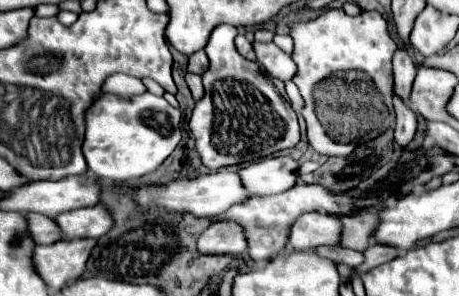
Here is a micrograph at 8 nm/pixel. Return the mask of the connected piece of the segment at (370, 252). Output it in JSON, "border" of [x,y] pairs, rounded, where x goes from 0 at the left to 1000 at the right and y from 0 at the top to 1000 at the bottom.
{"border":[[[808,828],[795,848],[795,889],[786,902],[778,902],[778,922],[786,929],[791,916],[804,916],[830,889],[843,889],[852,875],[861,875],[874,848],[865,834],[843,834],[843,828]]]}

